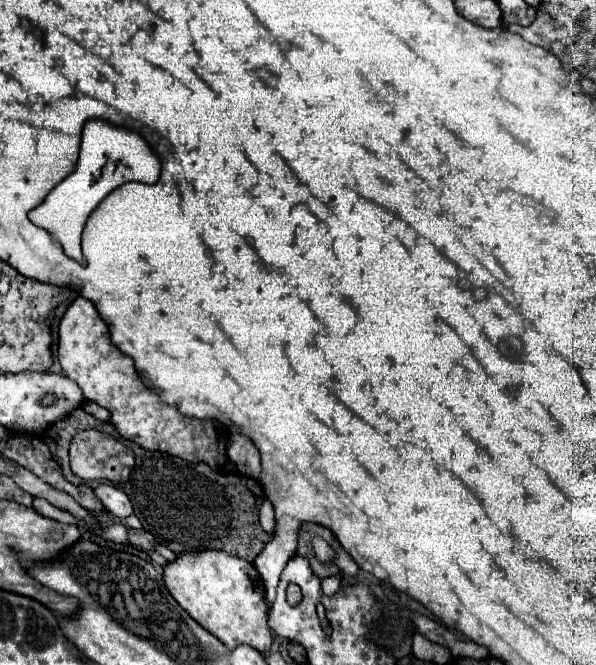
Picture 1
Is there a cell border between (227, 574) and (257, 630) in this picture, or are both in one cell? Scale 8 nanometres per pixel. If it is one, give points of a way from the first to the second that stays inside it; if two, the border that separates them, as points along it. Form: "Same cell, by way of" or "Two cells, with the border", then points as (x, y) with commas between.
Same cell, by way of (238, 581)

